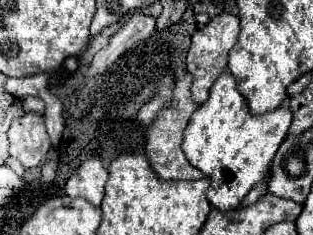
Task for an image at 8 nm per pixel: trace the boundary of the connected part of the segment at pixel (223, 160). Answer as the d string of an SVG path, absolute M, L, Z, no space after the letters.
M225 69L213 83L209 99L197 107L185 129L183 153L189 163L201 169L209 179L211 187L207 199L215 209L227 211L237 209L245 195L255 183L259 183L267 173L269 165L285 139L291 125L291 111L277 107L263 115L253 115L247 109L245 97L237 91L233 75Z

